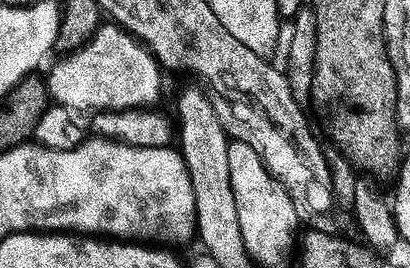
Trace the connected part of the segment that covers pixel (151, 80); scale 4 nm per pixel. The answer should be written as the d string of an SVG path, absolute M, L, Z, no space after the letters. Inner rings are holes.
M103 26L99 28L98 32L83 46L83 48L79 48L76 52L63 55L61 58L63 60L51 70L50 77L45 77L44 83L50 93L51 101L60 107L69 108L74 114L80 114L80 112L90 112L89 114L130 112L134 109L149 109L151 106L154 106L154 103L158 100L158 72L160 73L160 65L139 41L121 26Z

